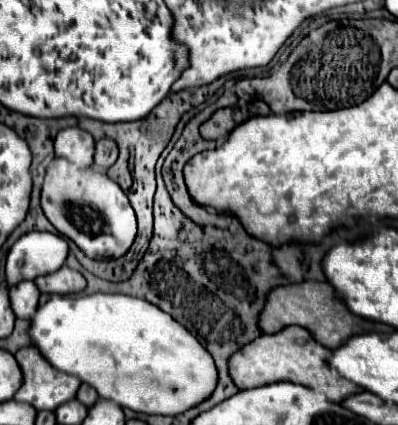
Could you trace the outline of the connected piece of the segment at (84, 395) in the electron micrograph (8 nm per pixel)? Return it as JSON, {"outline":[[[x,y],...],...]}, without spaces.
{"outline":[[[83,383],[83,385],[79,387],[79,391],[77,391],[77,399],[79,399],[79,401],[83,401],[83,405],[91,407],[91,405],[99,399],[99,395],[97,395],[97,391],[95,391],[91,385]]]}

